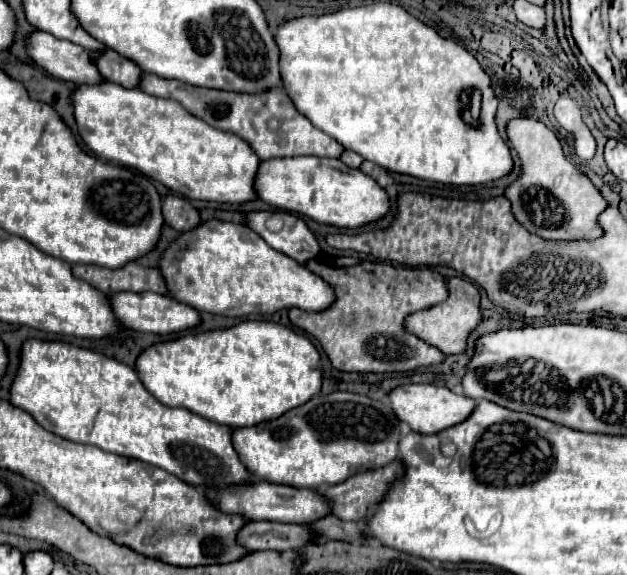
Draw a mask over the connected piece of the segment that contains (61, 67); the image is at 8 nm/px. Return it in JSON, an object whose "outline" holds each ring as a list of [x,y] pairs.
{"outline":[[[34,31],[26,37],[26,53],[36,65],[62,81],[100,83],[102,77],[90,61],[88,51],[70,41],[62,41],[44,31]]]}

